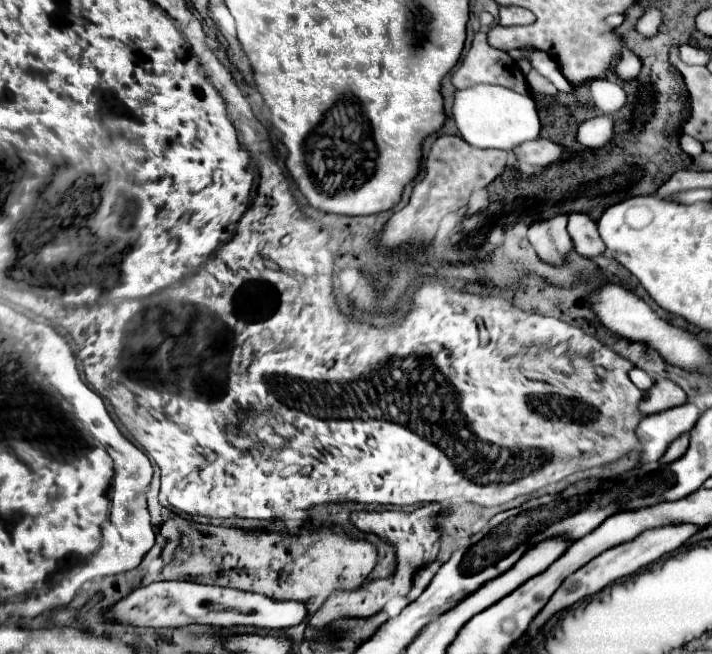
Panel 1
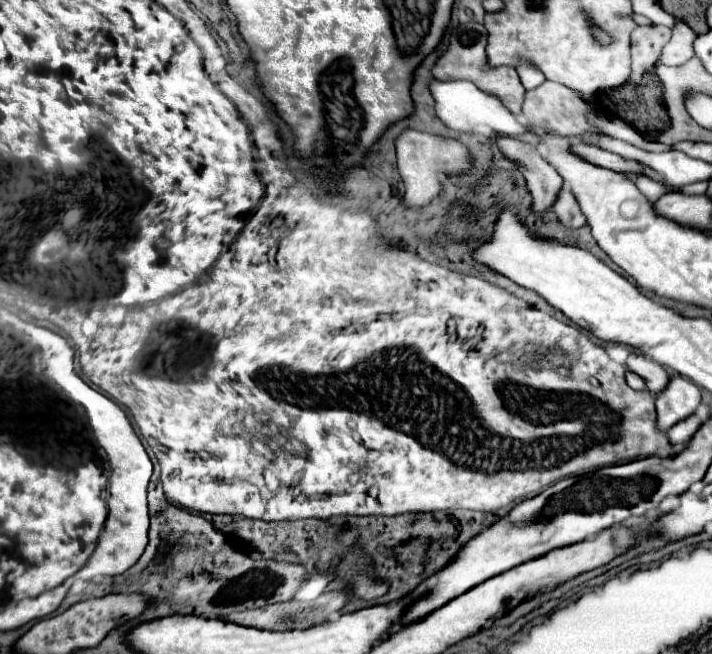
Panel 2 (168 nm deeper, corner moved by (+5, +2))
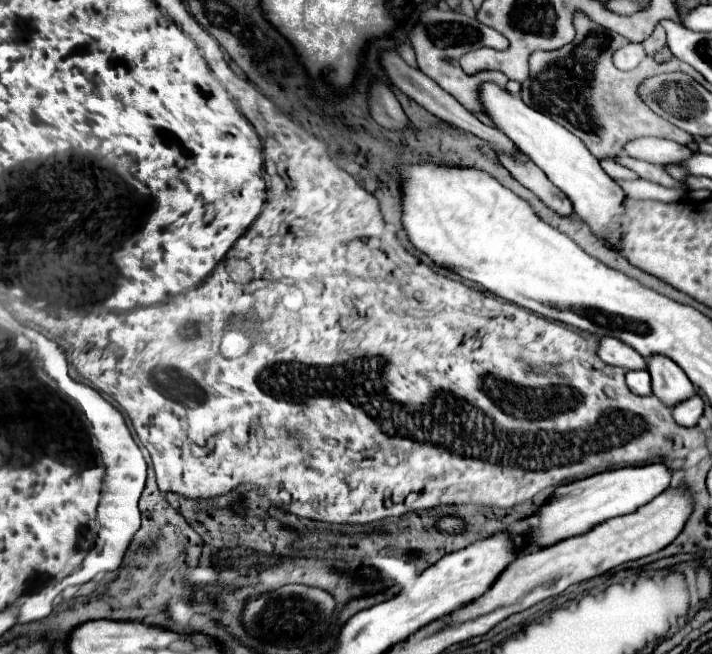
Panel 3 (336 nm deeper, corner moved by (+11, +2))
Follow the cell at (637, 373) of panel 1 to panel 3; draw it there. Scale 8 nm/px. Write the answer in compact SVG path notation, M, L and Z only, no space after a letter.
M628 371L626 383L628 383L628 389L636 395L650 395L652 393L650 373L646 373L646 371Z

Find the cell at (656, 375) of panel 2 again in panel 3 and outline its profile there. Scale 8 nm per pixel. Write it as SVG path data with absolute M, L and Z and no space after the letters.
M600 337L598 357L608 365L616 365L626 371L644 369L644 357L616 337Z

